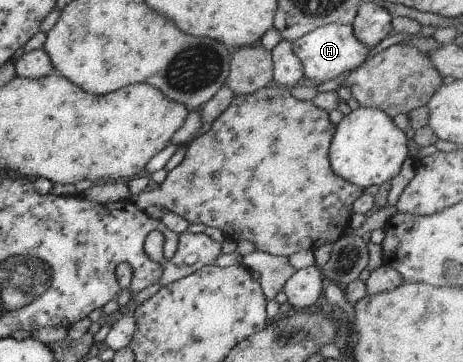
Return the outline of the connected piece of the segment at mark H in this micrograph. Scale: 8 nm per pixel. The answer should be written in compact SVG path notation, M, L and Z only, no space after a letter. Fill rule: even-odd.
M327 24L312 29L304 36L290 41L294 56L303 69L303 82L319 85L326 80L336 78L342 72L350 72L360 66L368 54L368 49L353 33L351 25Z

